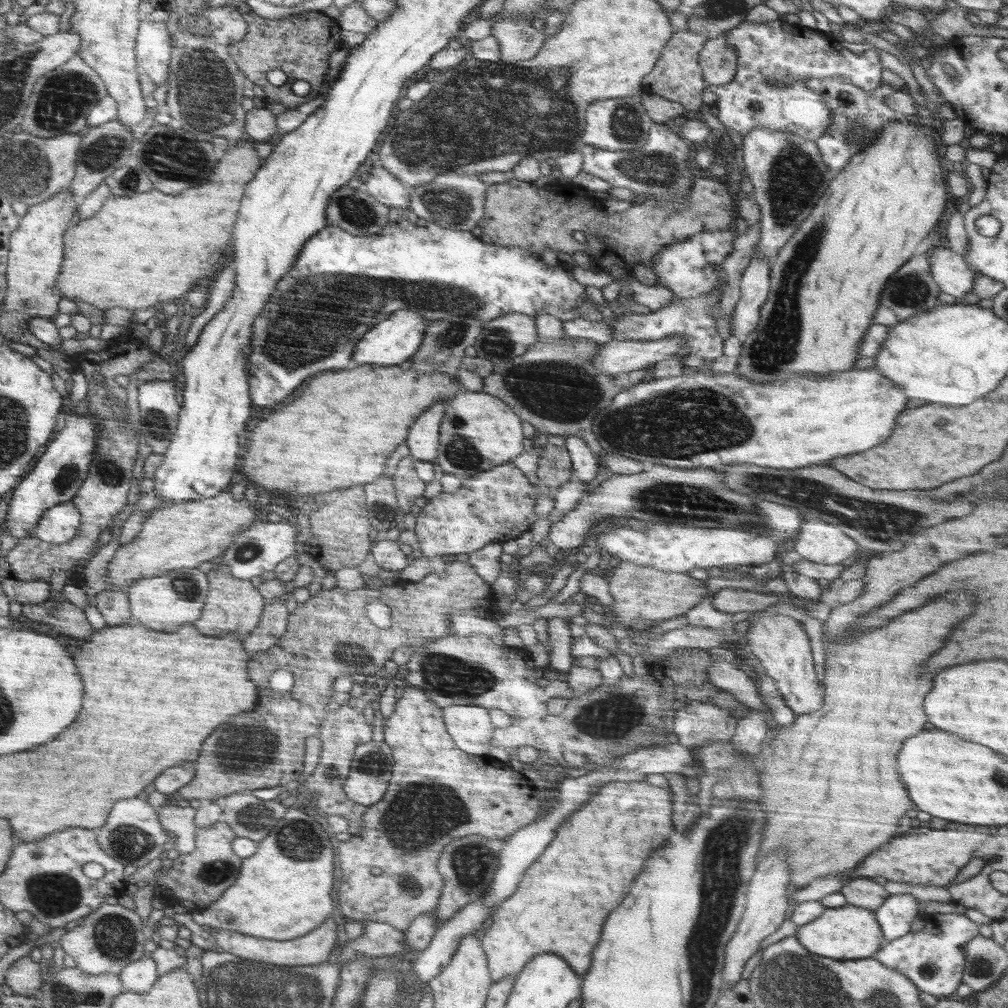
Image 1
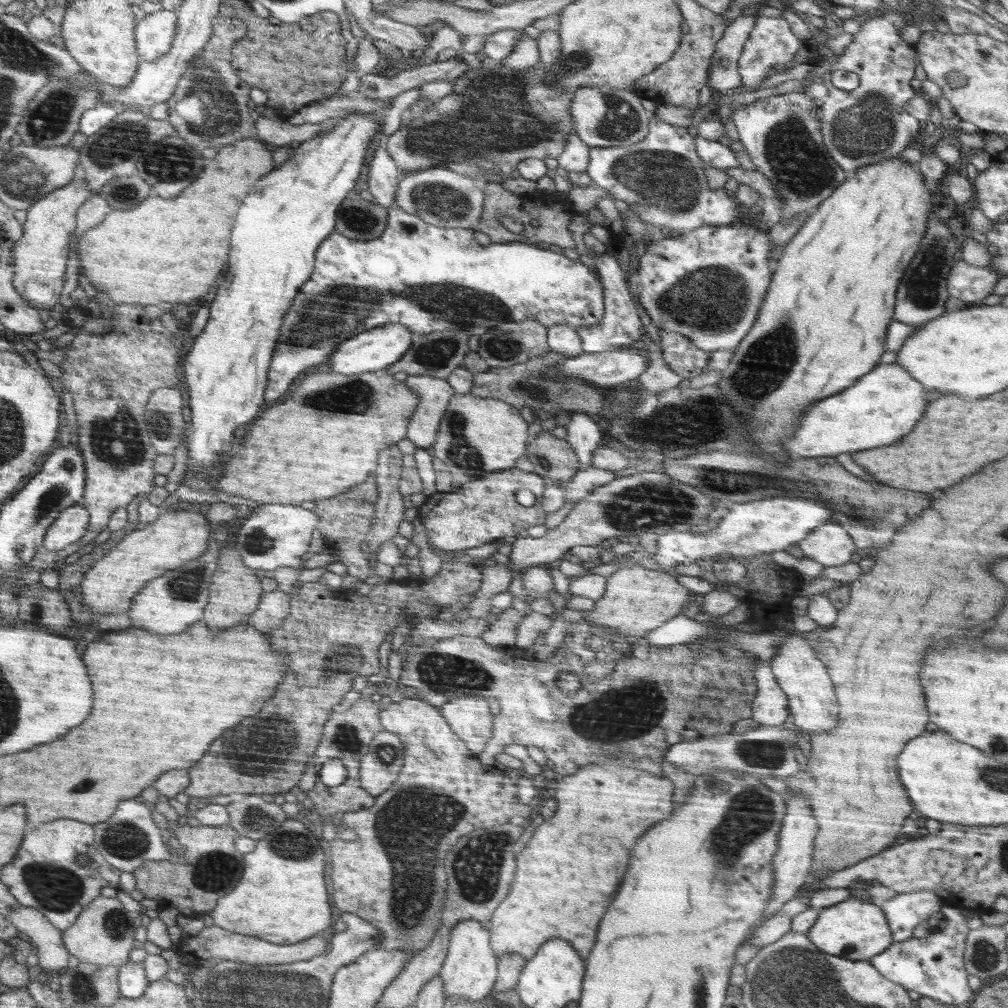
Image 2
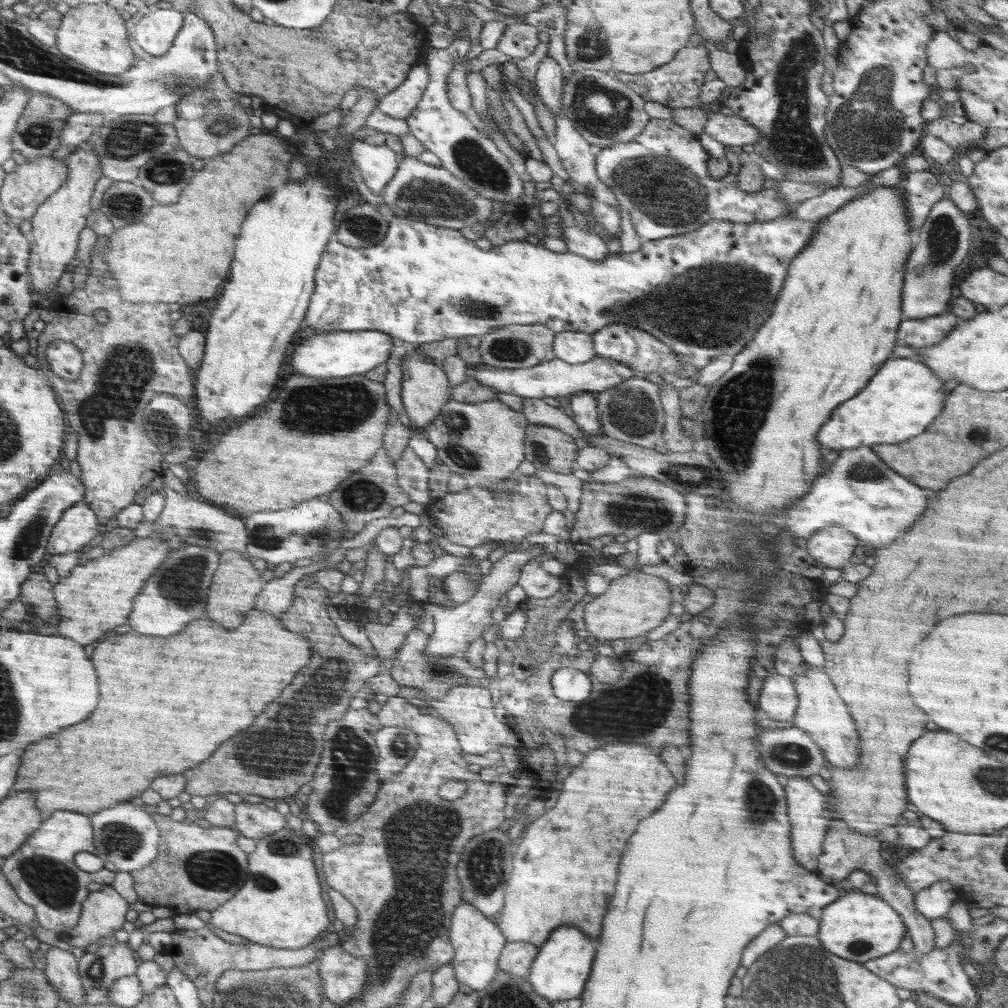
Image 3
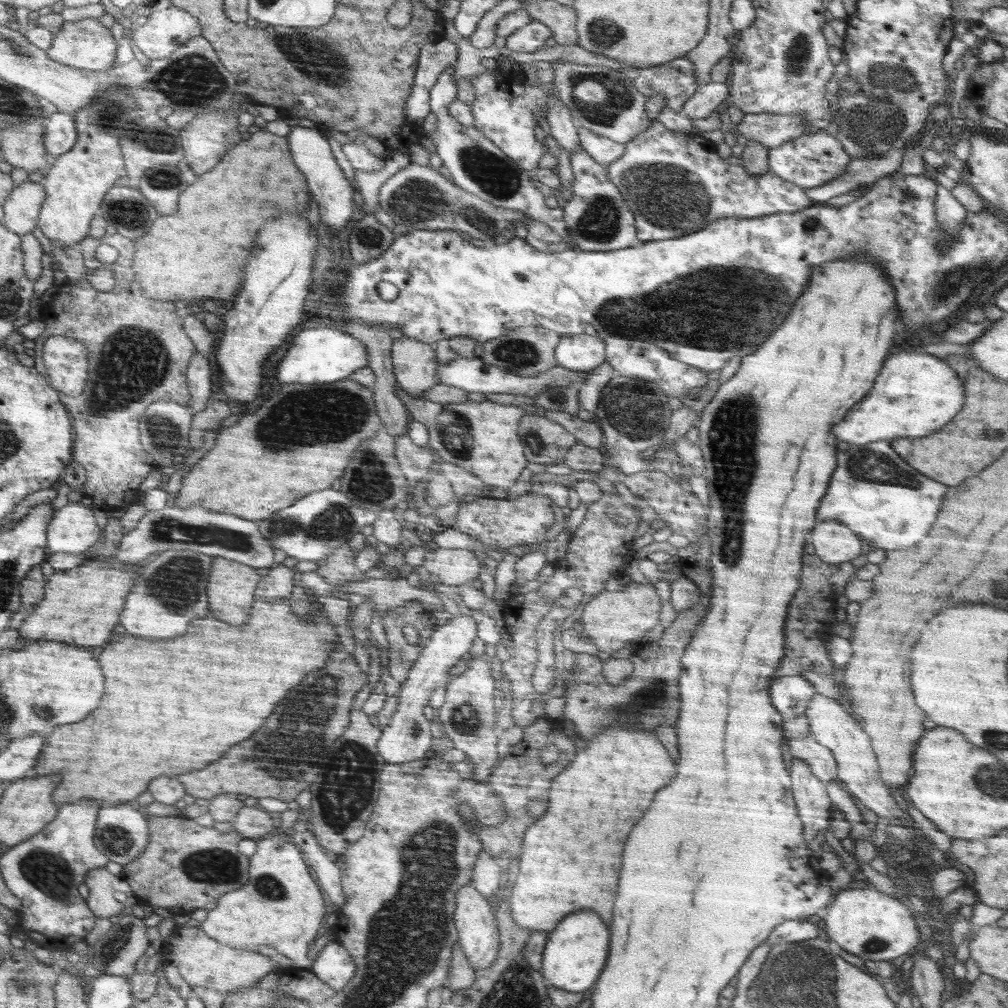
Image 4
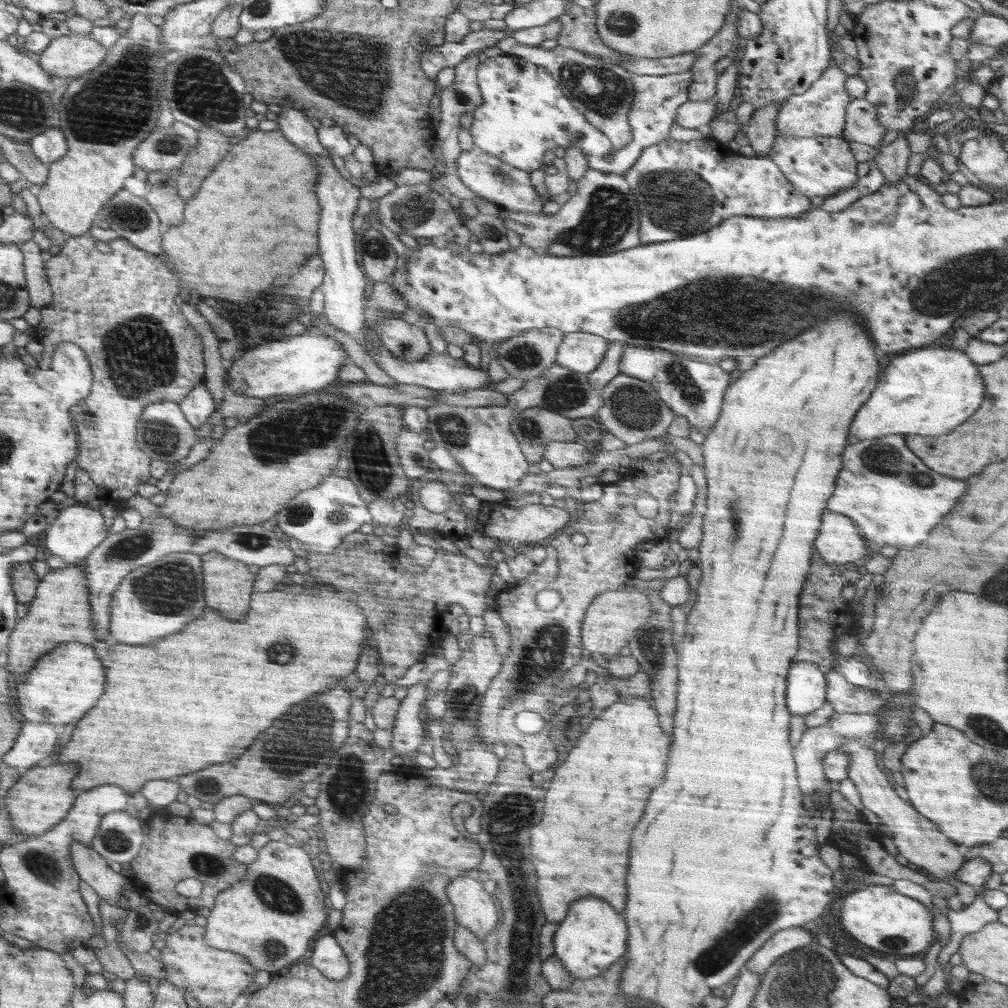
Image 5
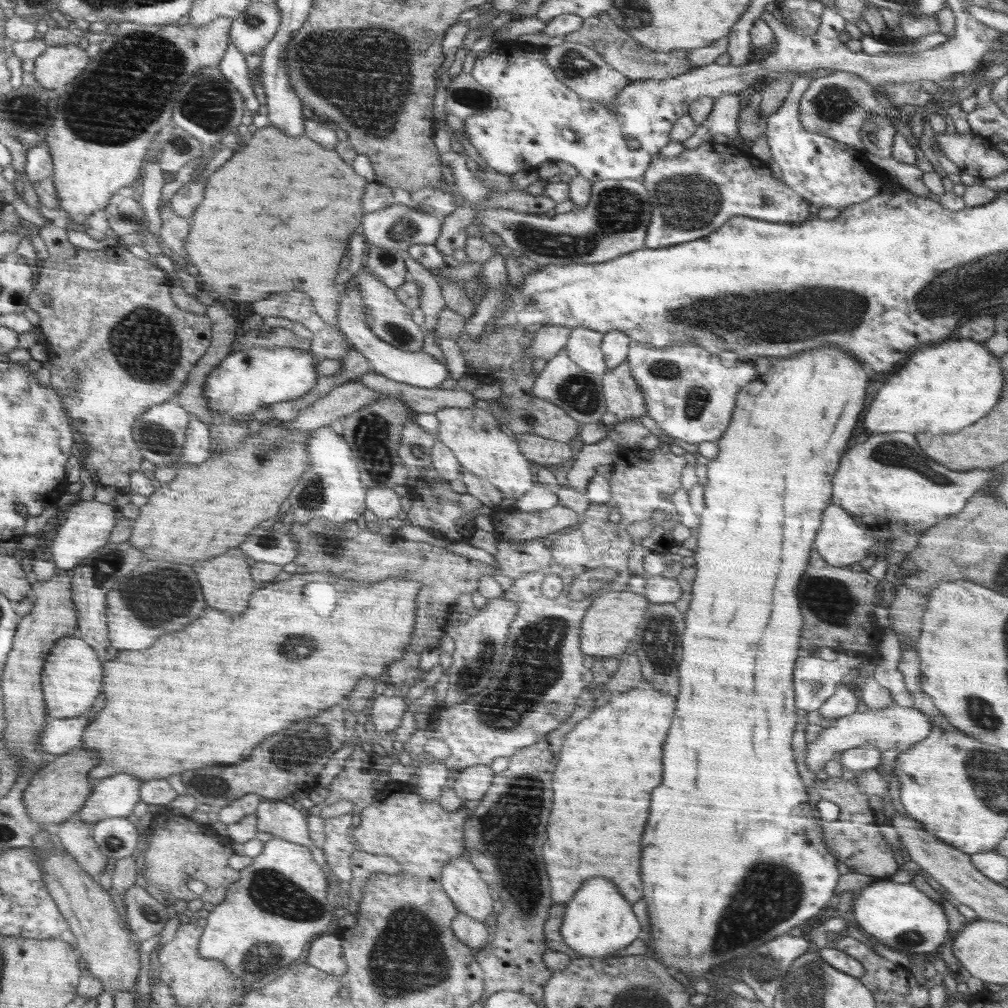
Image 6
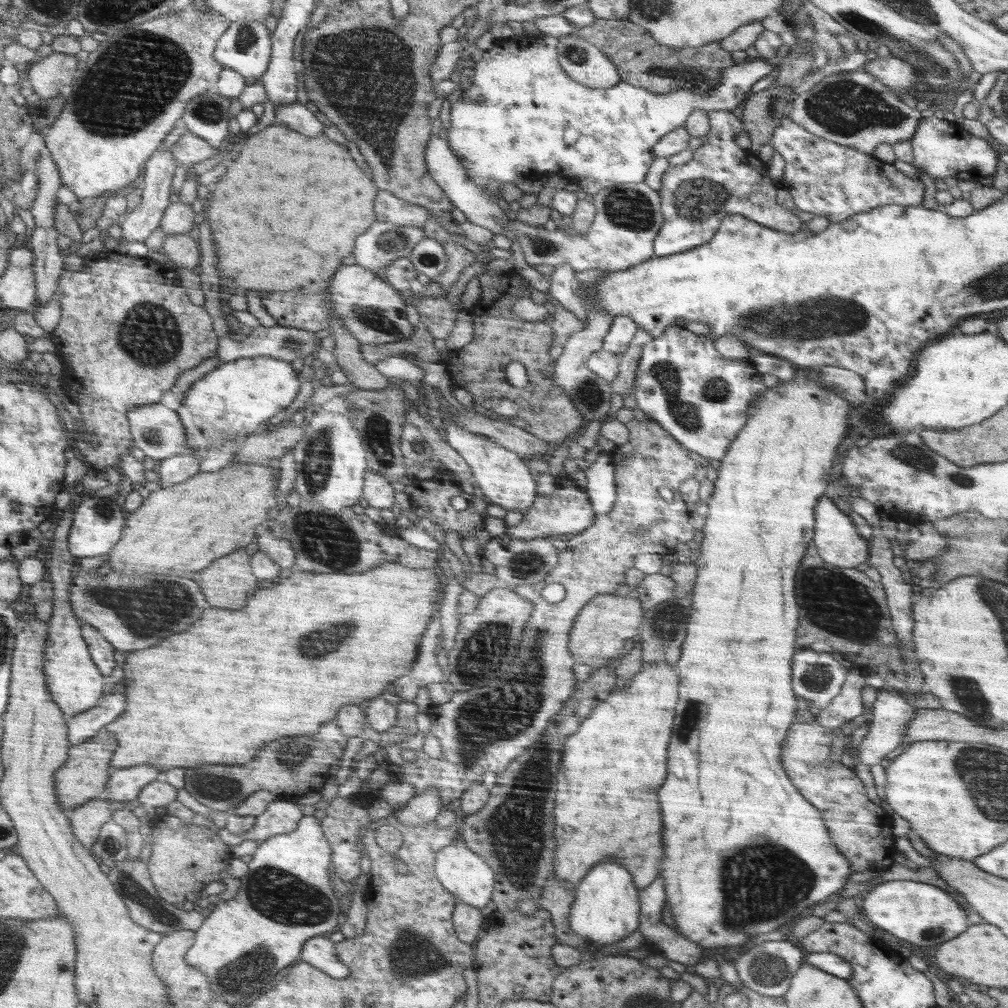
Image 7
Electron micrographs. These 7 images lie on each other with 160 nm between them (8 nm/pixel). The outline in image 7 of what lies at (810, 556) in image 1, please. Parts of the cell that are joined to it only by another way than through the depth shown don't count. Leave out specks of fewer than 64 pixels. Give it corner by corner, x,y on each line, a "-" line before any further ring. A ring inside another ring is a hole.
824,495
818,499
814,507
815,525
812,544
822,559
830,565
844,569
855,569
858,564
867,563
869,558
869,542
852,522
852,519
840,512
832,499

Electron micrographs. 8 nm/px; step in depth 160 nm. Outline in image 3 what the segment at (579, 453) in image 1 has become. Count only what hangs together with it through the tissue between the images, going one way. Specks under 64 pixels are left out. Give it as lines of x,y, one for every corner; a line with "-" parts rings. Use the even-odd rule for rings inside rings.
595,392
575,393
569,397
569,407
572,409
572,414
574,414
572,415
573,421
586,438
599,434
601,424
598,419

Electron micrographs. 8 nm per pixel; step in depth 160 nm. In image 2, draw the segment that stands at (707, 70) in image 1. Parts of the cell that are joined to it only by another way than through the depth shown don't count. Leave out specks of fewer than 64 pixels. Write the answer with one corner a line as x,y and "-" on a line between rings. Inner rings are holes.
746,10
726,27
723,37
716,43
710,59
707,83
713,91
716,88
722,94
730,94
732,88
740,86
738,60
743,51
743,44
754,28
757,18
757,12

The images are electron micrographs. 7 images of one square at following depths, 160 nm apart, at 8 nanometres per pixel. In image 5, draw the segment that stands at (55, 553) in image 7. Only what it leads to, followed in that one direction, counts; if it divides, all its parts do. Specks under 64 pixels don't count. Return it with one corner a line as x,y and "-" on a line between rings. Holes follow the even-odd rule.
74,641
60,643
53,651
44,655
42,664
38,664
38,668
34,668
34,672
26,676
26,680
18,677
16,683
12,694
19,700
22,716
27,721
55,725
78,720
90,708
94,708
94,700
98,700
98,696
102,696
104,692
106,676
104,666
100,664
92,646

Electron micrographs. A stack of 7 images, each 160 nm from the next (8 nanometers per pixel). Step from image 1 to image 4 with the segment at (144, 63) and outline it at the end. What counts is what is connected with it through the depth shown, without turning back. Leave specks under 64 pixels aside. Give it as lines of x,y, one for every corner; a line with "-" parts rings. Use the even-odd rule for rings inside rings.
171,5
166,10
154,10
148,12
148,14
146,26
140,26
138,30
132,33
130,38
131,44
134,44
150,60
161,60
169,57
177,48
180,48
189,40
201,36
202,29
198,19
186,12
183,6

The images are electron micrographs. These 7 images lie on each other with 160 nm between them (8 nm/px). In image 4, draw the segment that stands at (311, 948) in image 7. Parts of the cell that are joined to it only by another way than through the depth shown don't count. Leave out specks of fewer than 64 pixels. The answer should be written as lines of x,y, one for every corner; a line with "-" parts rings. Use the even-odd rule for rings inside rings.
333,942
328,943
317,953
310,970
322,976
322,980
337,991
350,982
357,972
357,965
340,942

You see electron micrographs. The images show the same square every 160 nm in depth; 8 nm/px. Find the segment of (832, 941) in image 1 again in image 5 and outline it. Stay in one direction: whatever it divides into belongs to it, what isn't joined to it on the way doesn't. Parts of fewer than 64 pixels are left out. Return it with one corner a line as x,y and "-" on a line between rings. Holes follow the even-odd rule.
872,885
857,889
846,896
838,910
840,930
860,944
877,950
876,955
890,959
910,957
927,951
933,944
933,915
922,902
897,892
893,887

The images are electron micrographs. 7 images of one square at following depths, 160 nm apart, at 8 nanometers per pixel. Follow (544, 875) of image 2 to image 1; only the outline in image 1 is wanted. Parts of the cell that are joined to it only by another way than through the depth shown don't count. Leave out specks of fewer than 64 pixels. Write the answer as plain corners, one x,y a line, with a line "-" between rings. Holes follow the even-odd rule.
646,780
604,784
596,796
572,812
562,822
554,842
550,842
546,852
542,852
538,860
528,866
528,872
524,872
516,892
497,908
498,912
494,912
490,928
481,931
493,980
500,980
506,975
515,979
530,959
542,952
558,952
558,956
566,956
563,959
583,978
591,965
591,954
600,940
606,916
626,898
626,892
642,870
646,856
660,848
674,832
672,815
670,790
651,785
-
606,862
614,876
606,876

